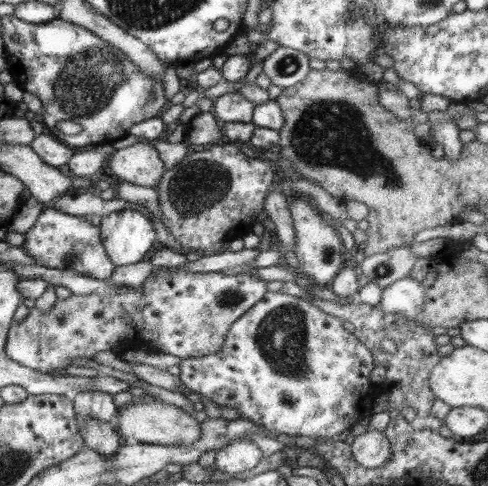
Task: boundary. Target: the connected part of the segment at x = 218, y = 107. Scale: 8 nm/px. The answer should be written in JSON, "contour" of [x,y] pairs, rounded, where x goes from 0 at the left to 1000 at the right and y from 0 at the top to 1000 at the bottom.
{"contour":[[[473,189],[441,204],[432,233],[441,243],[473,253],[518,253],[525,212],[508,208],[494,189]]]}

